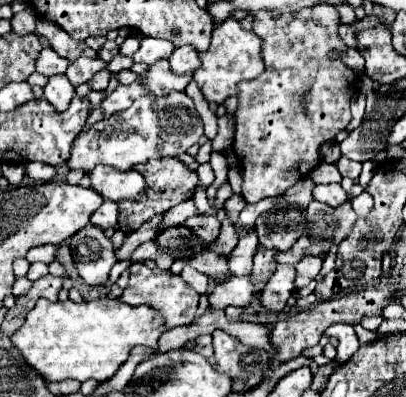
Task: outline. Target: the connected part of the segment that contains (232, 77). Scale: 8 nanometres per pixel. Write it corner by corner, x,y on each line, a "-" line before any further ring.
228,17
212,31
212,43
206,53
200,53
202,65
194,71
194,81
202,89
204,97
214,103
224,103
228,97
238,95
238,83
244,79
256,79
264,71
260,55
262,41
252,31
244,31
234,17

